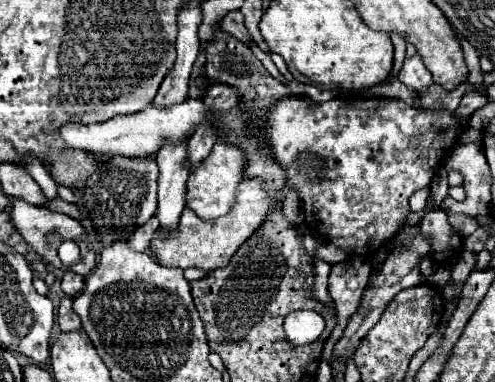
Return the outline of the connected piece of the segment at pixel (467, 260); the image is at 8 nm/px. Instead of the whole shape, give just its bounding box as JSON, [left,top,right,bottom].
[451,253,477,281]

